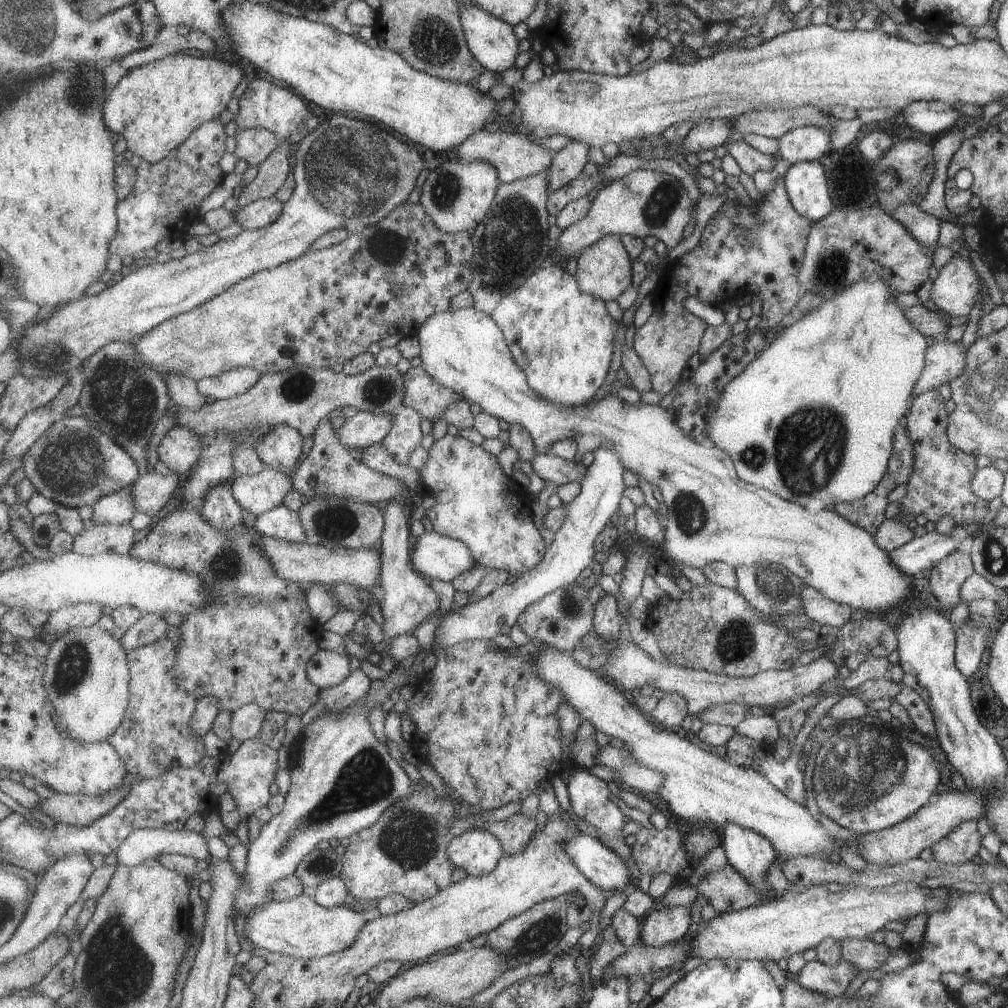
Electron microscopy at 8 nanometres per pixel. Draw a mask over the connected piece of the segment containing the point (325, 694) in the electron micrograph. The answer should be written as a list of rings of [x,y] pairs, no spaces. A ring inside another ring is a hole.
[[[359,668],[337,686],[322,689],[320,699],[326,704],[325,713],[342,711],[360,701],[372,687],[372,676]]]

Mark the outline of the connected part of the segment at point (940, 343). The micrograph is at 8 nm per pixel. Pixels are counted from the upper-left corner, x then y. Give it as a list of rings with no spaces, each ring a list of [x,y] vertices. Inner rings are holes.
[[[938,339],[925,354],[922,375],[914,386],[912,397],[922,392],[947,386],[948,382],[960,376],[966,364],[965,348],[955,342]]]

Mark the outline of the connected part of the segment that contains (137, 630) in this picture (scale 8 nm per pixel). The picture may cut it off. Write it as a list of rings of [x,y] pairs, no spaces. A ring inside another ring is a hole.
[[[147,613],[141,617],[131,628],[128,628],[121,642],[127,652],[131,652],[139,647],[144,647],[154,643],[156,640],[167,638],[169,628],[165,616],[159,613]]]

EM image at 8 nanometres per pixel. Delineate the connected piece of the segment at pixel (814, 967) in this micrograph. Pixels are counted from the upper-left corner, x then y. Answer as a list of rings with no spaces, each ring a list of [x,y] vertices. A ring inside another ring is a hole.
[[[843,958],[834,965],[814,960],[806,962],[794,977],[807,990],[832,997],[845,994],[845,990],[853,986],[853,978],[857,978],[857,972],[857,966]]]

